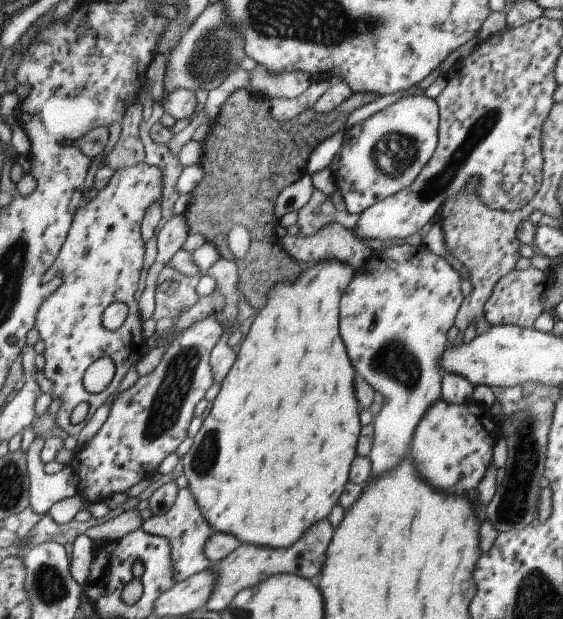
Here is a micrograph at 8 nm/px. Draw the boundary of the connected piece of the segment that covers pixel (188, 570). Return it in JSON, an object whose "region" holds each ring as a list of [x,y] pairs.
{"region":[[[191,488],[180,489],[175,503],[167,510],[167,513],[153,514],[143,521],[141,528],[151,535],[165,536],[169,539],[172,545],[172,562],[174,563],[176,583],[213,565],[212,561],[205,555],[204,549],[207,540],[215,531],[203,517]]]}

